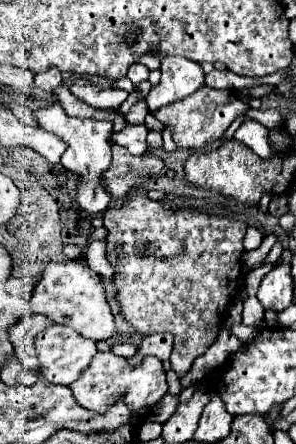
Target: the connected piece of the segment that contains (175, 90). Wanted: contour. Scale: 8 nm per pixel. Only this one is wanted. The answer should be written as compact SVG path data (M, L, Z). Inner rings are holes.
M163 58L161 60L161 84L153 86L147 94L149 110L159 110L175 100L193 94L205 84L203 68L187 58Z

